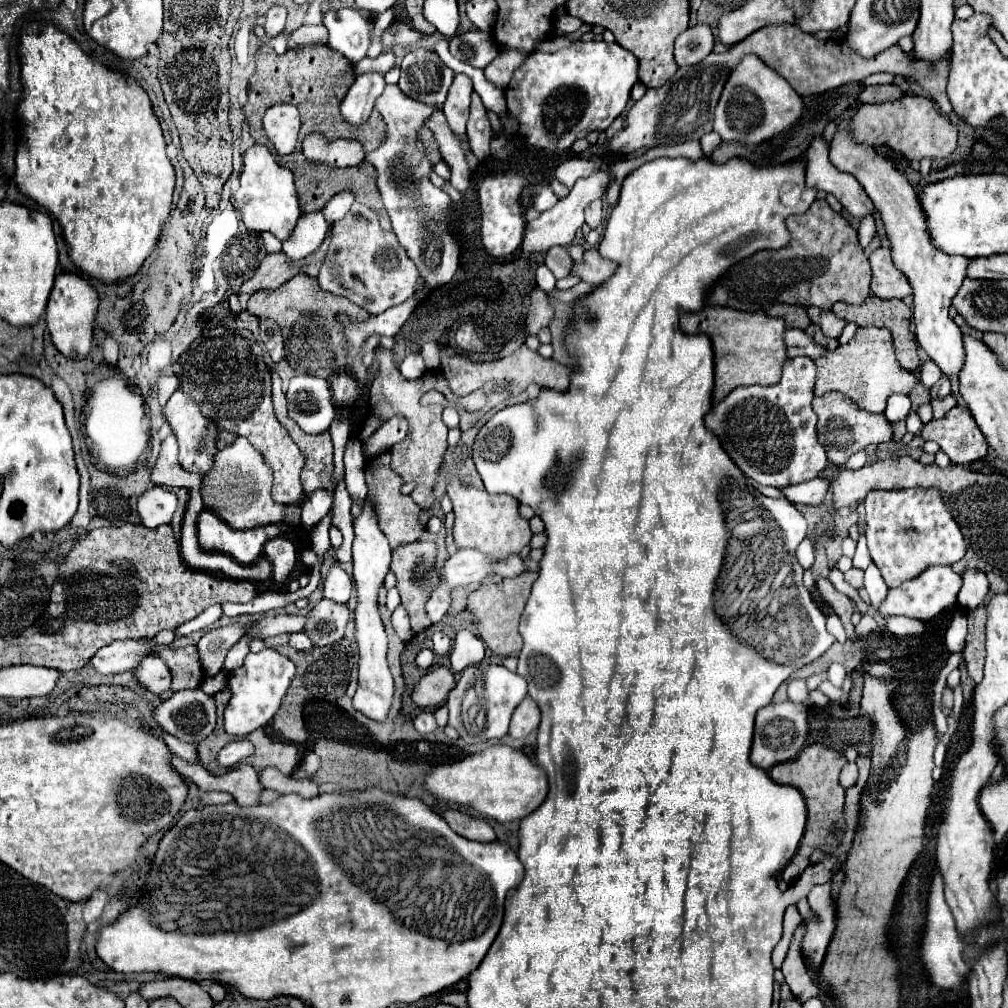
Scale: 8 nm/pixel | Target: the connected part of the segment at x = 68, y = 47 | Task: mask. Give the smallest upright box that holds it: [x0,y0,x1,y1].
[15,24,175,284]

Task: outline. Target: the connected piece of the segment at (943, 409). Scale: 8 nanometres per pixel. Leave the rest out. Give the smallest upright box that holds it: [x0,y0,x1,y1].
[931,396,957,420]

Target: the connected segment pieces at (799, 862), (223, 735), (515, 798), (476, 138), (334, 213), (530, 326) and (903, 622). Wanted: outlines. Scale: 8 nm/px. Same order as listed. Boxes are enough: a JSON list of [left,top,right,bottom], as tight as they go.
[[771,744,847,886],[197,730,233,774],[425,744,547,822],[467,92,493,162],[321,190,355,224],[525,288,553,336],[883,616,923,636]]

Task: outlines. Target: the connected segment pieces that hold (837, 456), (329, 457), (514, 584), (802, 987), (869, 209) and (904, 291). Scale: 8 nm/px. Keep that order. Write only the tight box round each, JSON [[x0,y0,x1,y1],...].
[[813,392,893,466],[269,370,333,494],[465,572,537,658],[783,924,819,1002],[803,138,875,220],[869,248,913,298]]

